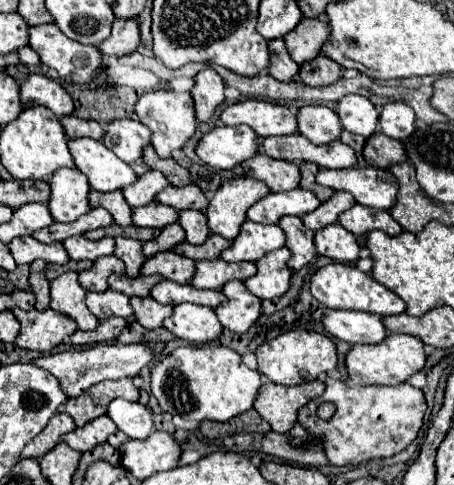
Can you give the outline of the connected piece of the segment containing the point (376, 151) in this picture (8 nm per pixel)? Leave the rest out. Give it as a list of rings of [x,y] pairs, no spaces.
[[[374,134],[370,138],[366,138],[364,150],[362,150],[366,162],[374,168],[388,168],[392,164],[398,162],[406,162],[406,154],[404,154],[404,146],[400,140],[392,140],[384,134]]]

